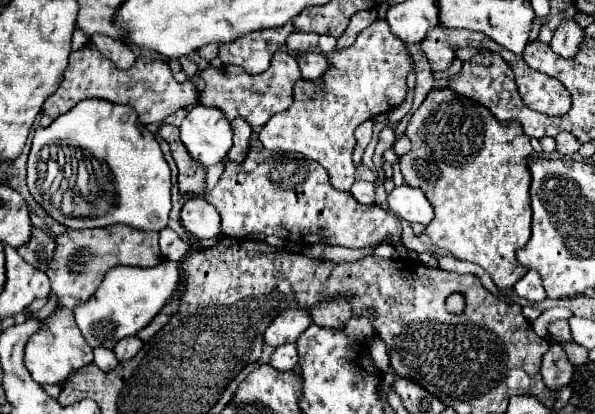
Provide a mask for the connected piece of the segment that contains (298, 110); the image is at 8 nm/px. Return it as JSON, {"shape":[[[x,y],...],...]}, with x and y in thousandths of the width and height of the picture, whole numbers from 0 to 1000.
{"shape":[[[630,51],[610,70],[597,104],[553,133],[560,171],[533,196],[506,191],[496,205],[492,254],[459,278],[435,321],[435,341],[459,365],[506,370],[516,384],[539,394],[563,457],[587,461],[597,428],[590,370],[597,355],[593,316],[603,297],[627,287],[637,273],[654,273],[684,234],[681,186],[691,171],[691,133],[681,104],[667,94],[647,51]]]}

